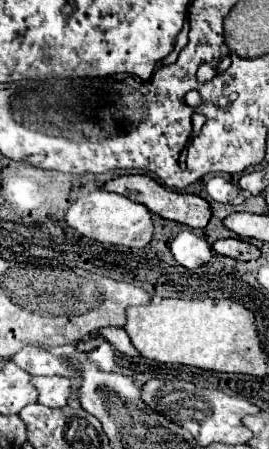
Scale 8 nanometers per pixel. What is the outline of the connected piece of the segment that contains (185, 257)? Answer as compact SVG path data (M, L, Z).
M181 232L173 242L171 242L171 254L175 256L175 260L193 270L199 268L203 264L207 264L213 256L209 244L205 242L205 238L193 234L193 232Z

